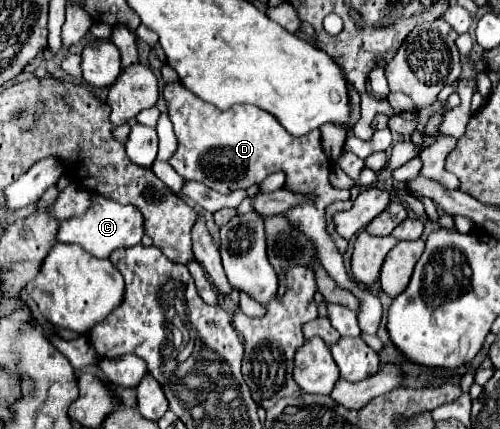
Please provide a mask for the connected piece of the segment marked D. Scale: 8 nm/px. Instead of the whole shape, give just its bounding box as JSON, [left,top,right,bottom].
[164,83,382,335]

